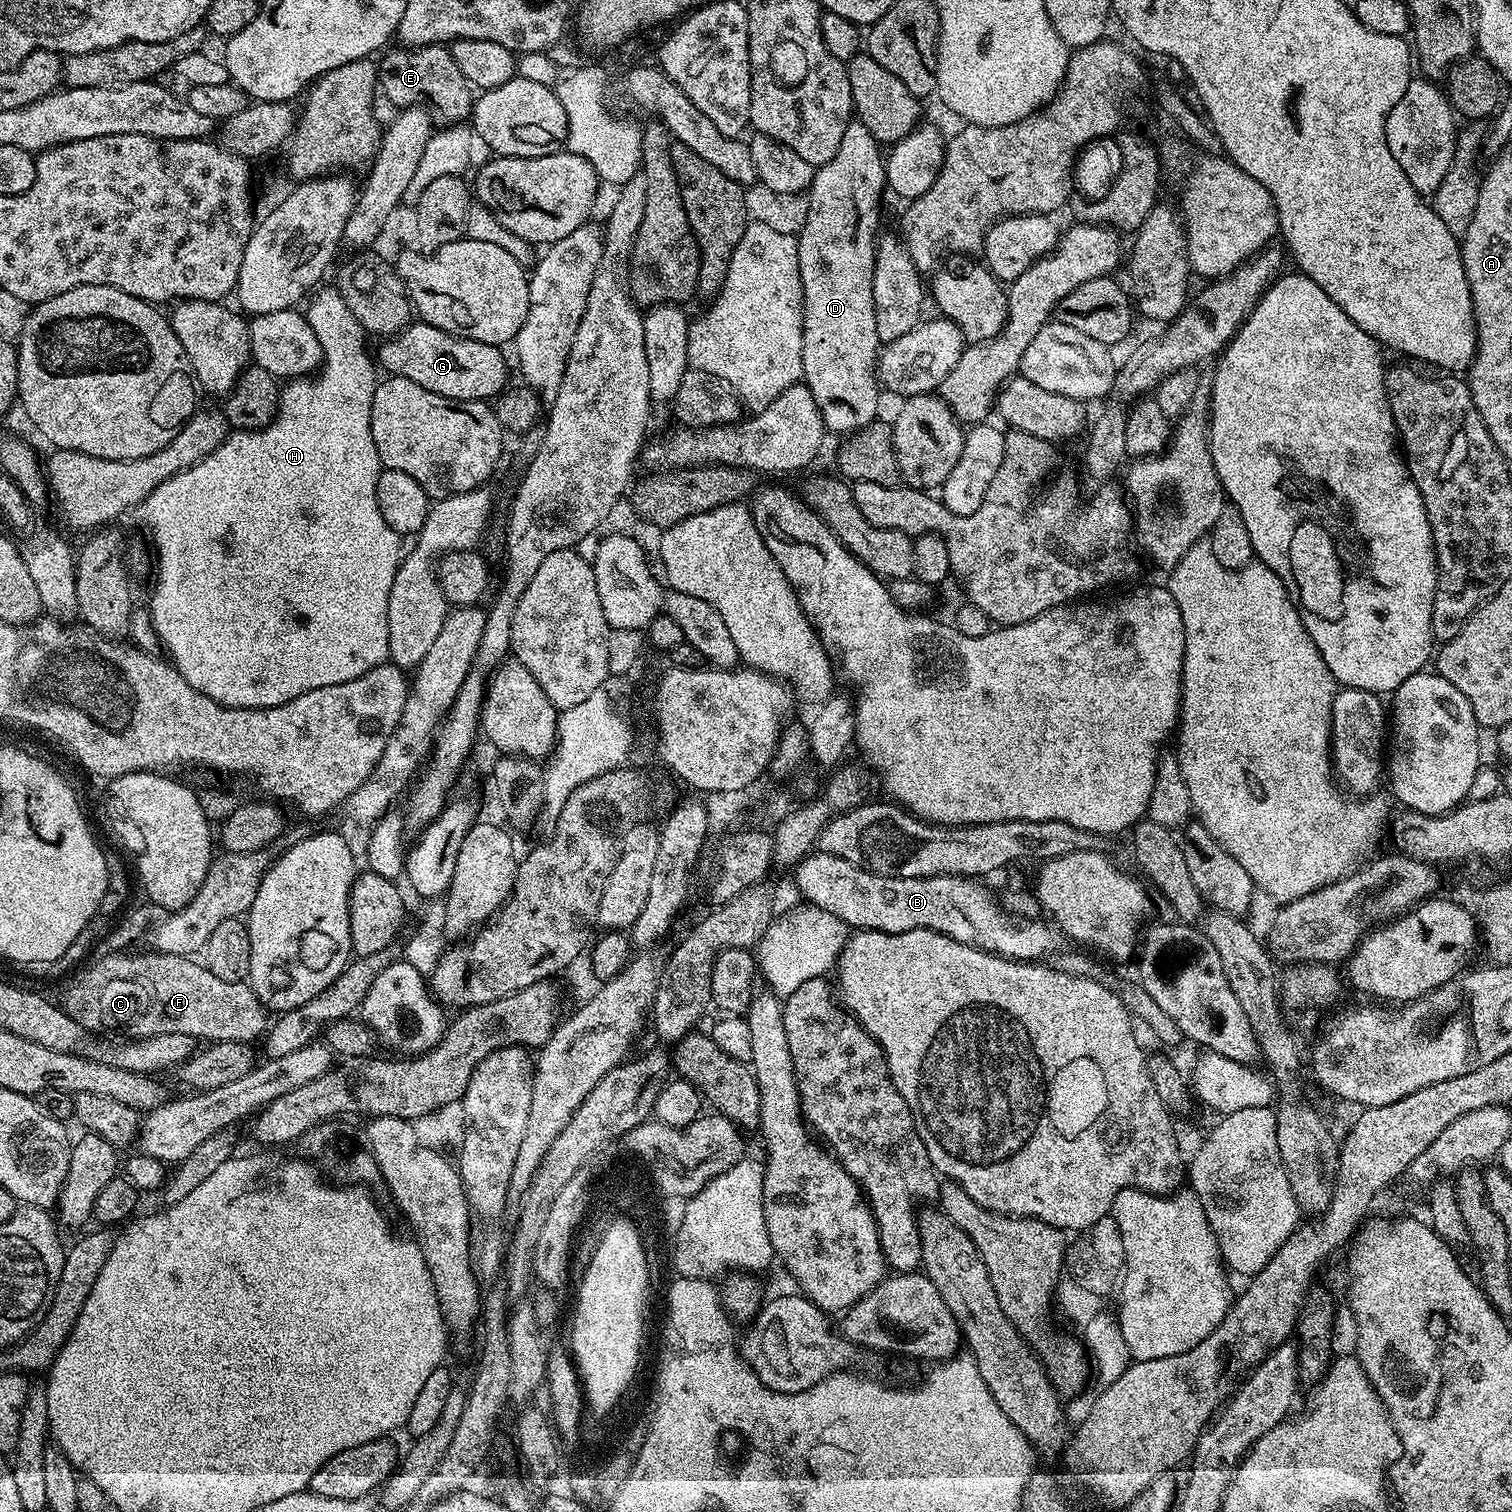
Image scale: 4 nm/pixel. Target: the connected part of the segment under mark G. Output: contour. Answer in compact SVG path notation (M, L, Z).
M412 322L395 338L385 339L381 344L384 345L378 364L383 371L385 368L385 373L410 378L410 382L418 382L418 386L442 398L488 402L499 396L509 383L508 364L497 345L455 337L446 330L438 330L438 326Z

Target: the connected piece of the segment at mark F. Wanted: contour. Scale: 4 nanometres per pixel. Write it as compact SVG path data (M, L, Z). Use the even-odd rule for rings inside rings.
M155 950L136 951L111 952L108 956L99 957L95 961L97 964L89 963L83 969L85 972L69 986L68 993L65 994L64 1000L62 999L64 1011L70 1014L70 1018L74 1018L74 1022L87 1029L92 1024L100 1024L100 988L104 988L104 984L116 984L116 980L128 980L128 984L140 984L140 988L148 992L148 1000L152 1000L152 1008L148 1008L148 1016L144 1016L144 1020L136 1020L136 1028L132 1028L132 1031L127 1034L129 1037L147 1038L158 1034L186 1034L197 1041L204 1040L200 1042L217 1040L256 1042L256 1039L259 1041L267 1033L270 1027L270 1012L255 996L248 982L225 982L212 974L204 962L199 959L196 961L192 956L175 956Z

